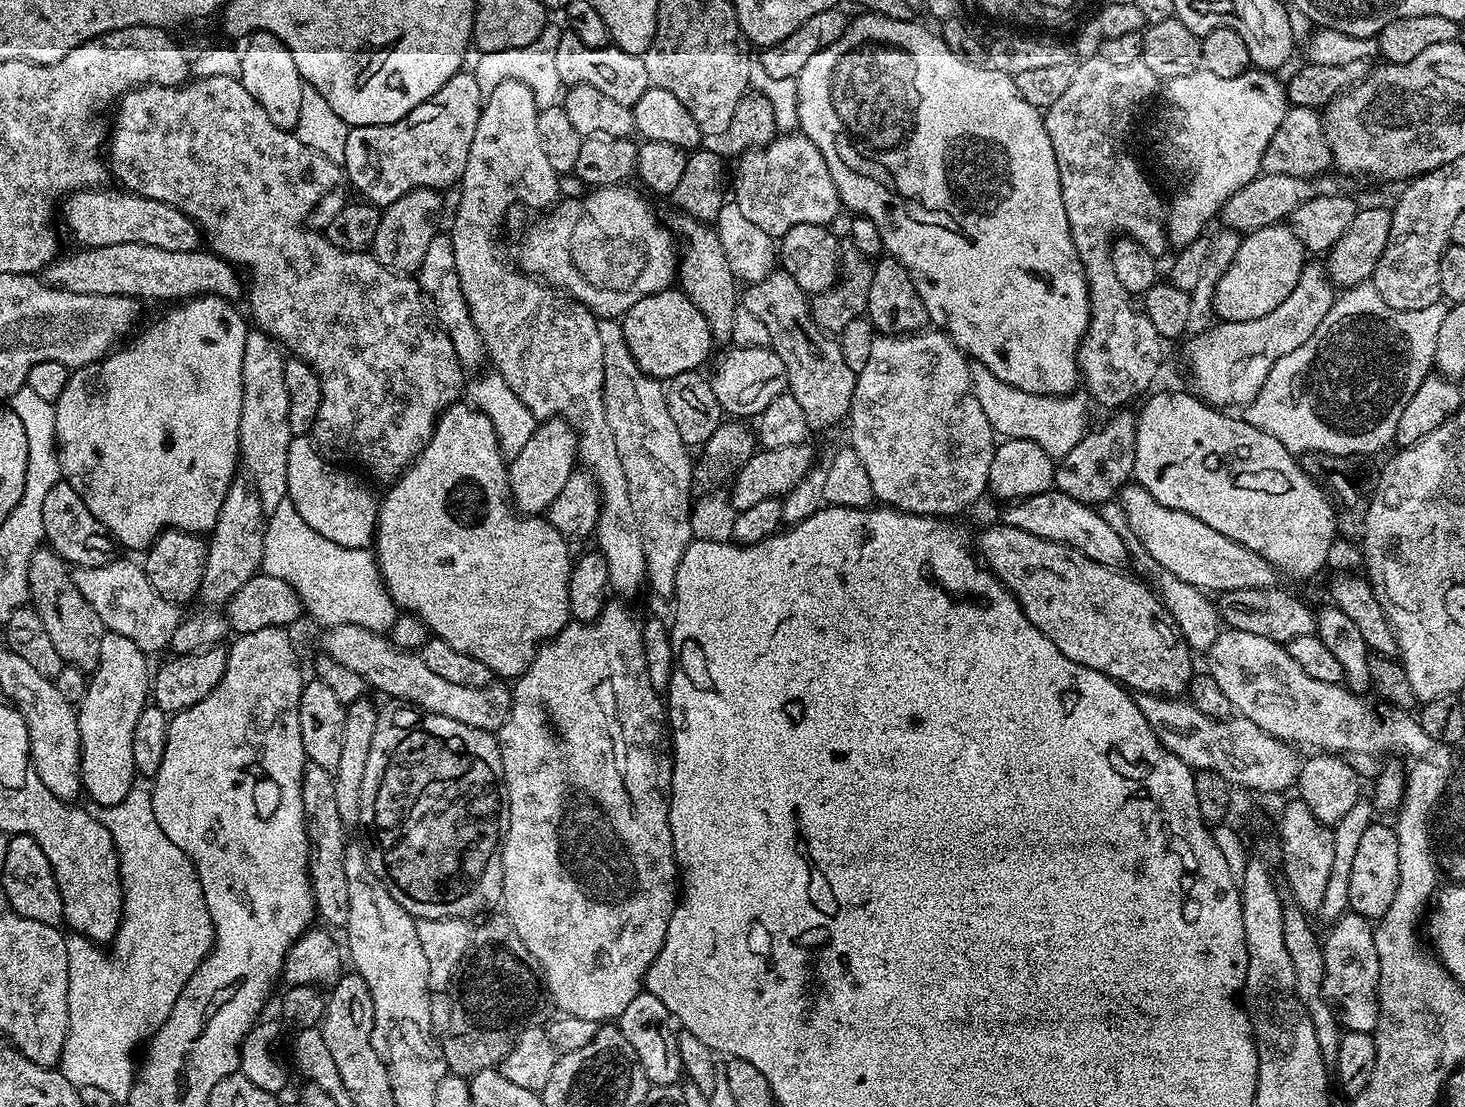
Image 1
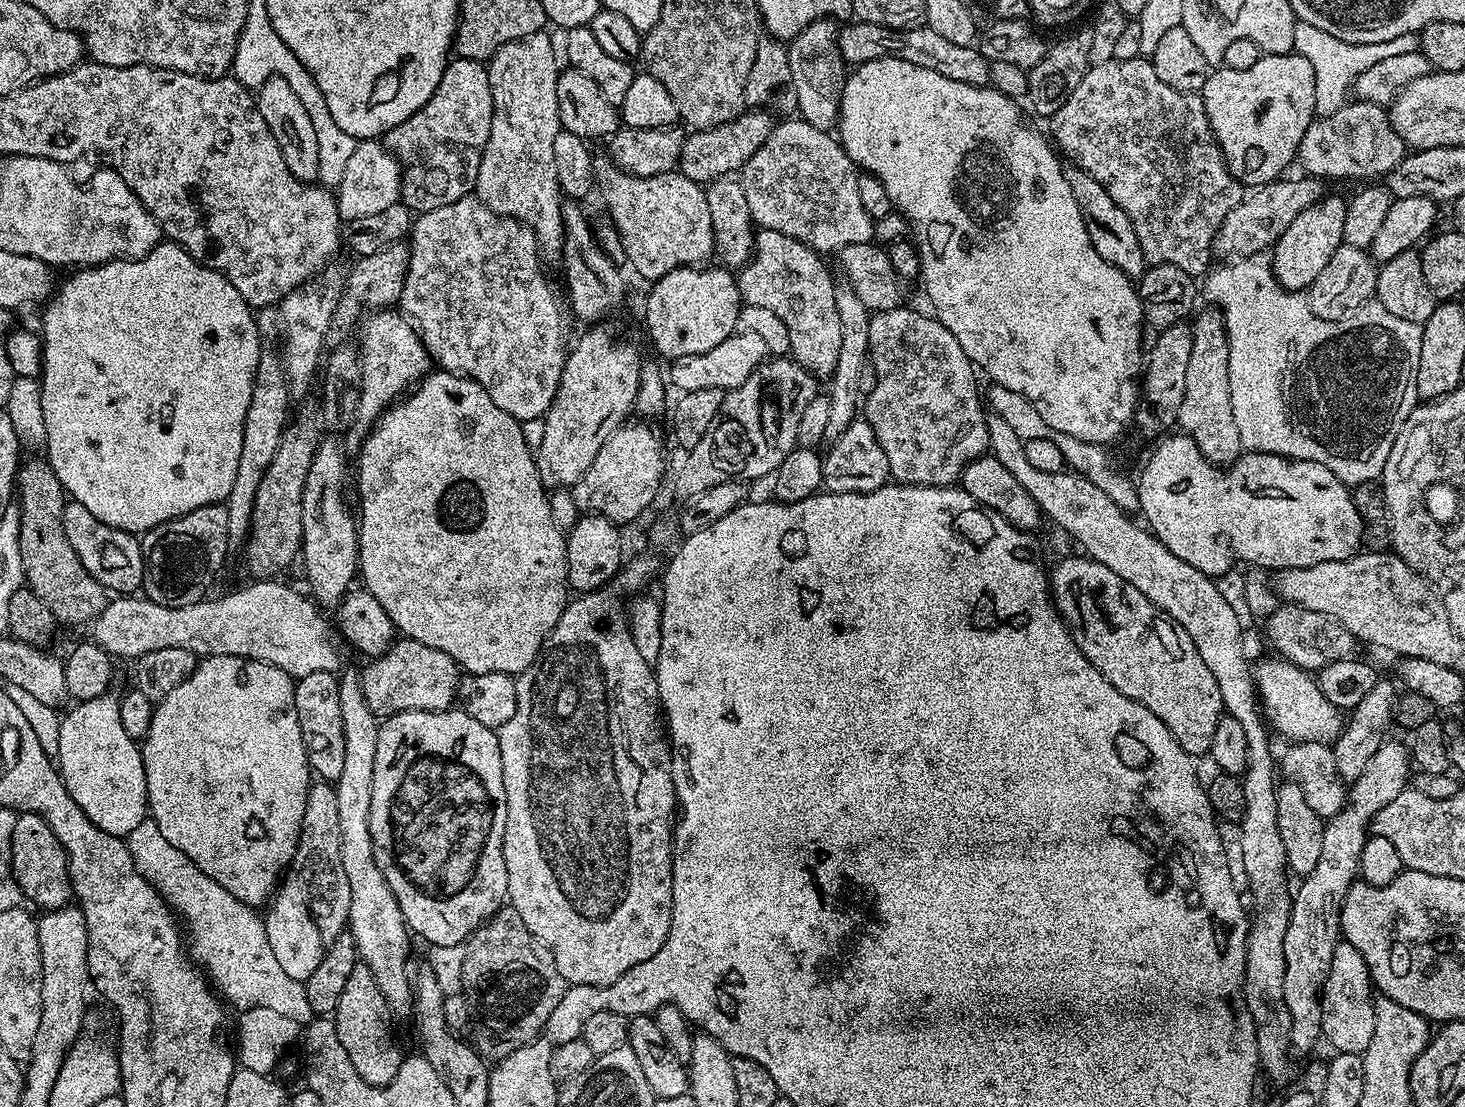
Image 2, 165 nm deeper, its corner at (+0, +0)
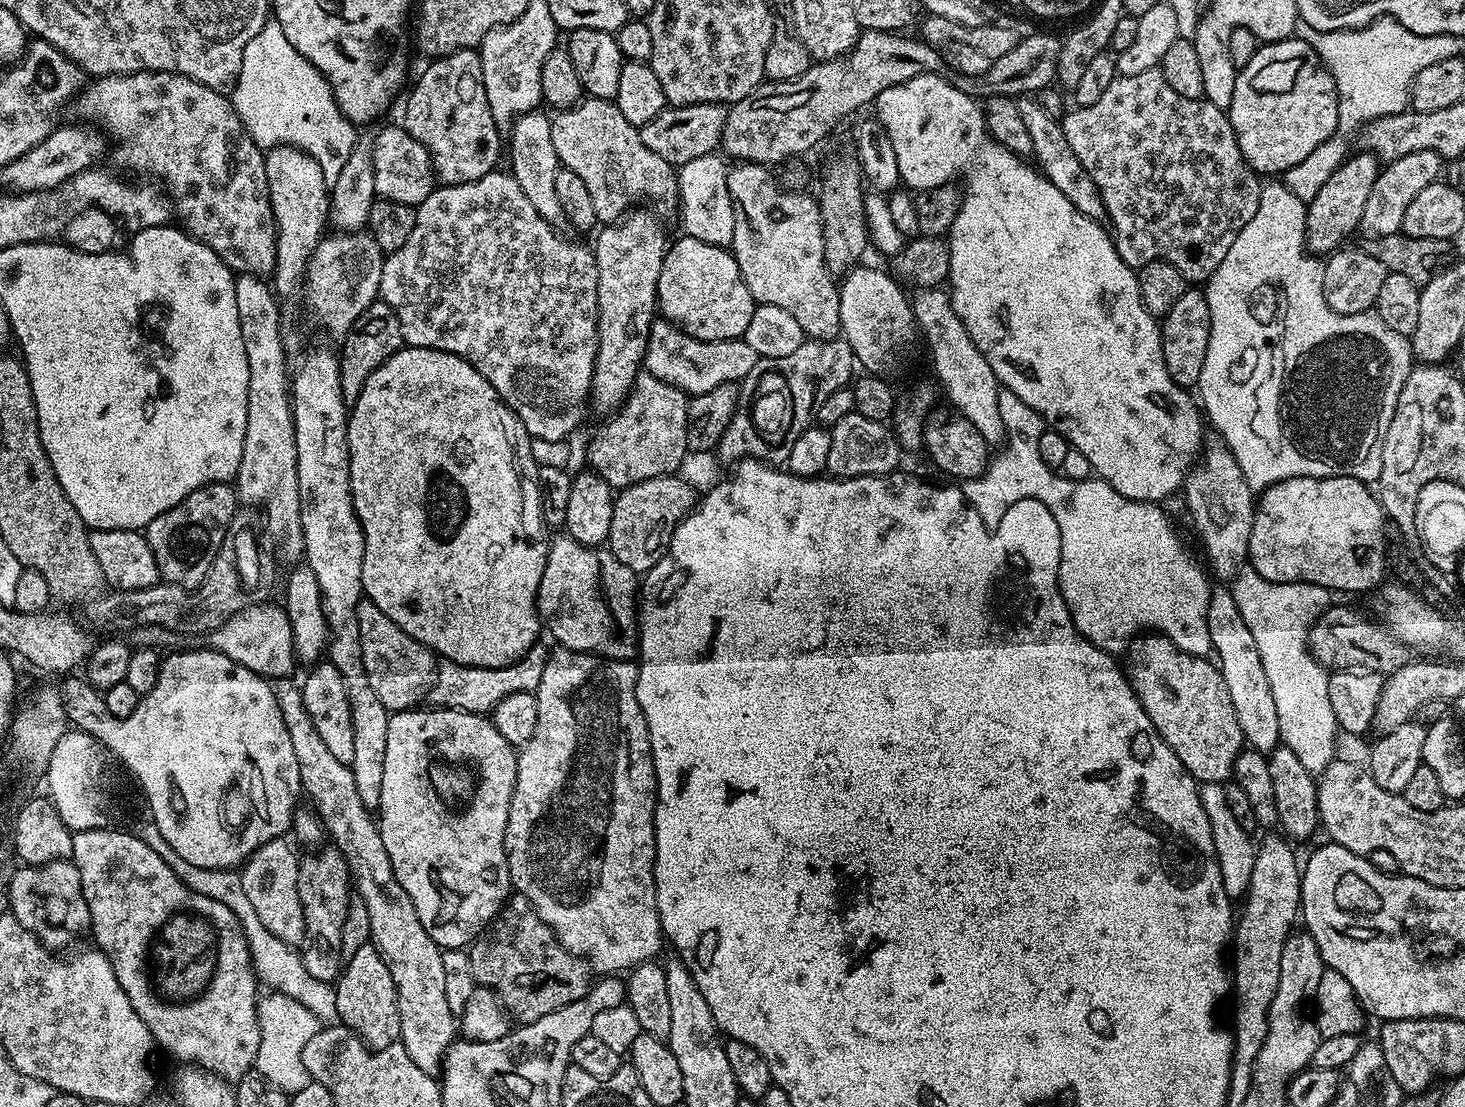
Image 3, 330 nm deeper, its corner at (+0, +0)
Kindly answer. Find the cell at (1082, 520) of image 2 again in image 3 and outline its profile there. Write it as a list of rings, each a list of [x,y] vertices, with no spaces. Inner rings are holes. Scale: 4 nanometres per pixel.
[[[943,287],[916,288],[911,293],[912,313],[916,319],[916,327],[928,339],[928,352],[932,355],[932,368],[953,404],[955,411],[966,418],[966,422],[978,426],[982,438],[989,446],[1000,446],[1005,443],[1002,413],[998,411],[998,394],[1002,387],[994,370],[990,370],[990,362],[982,358],[982,350],[974,346],[974,338],[966,326],[962,326],[962,318],[954,314],[952,297]]]

